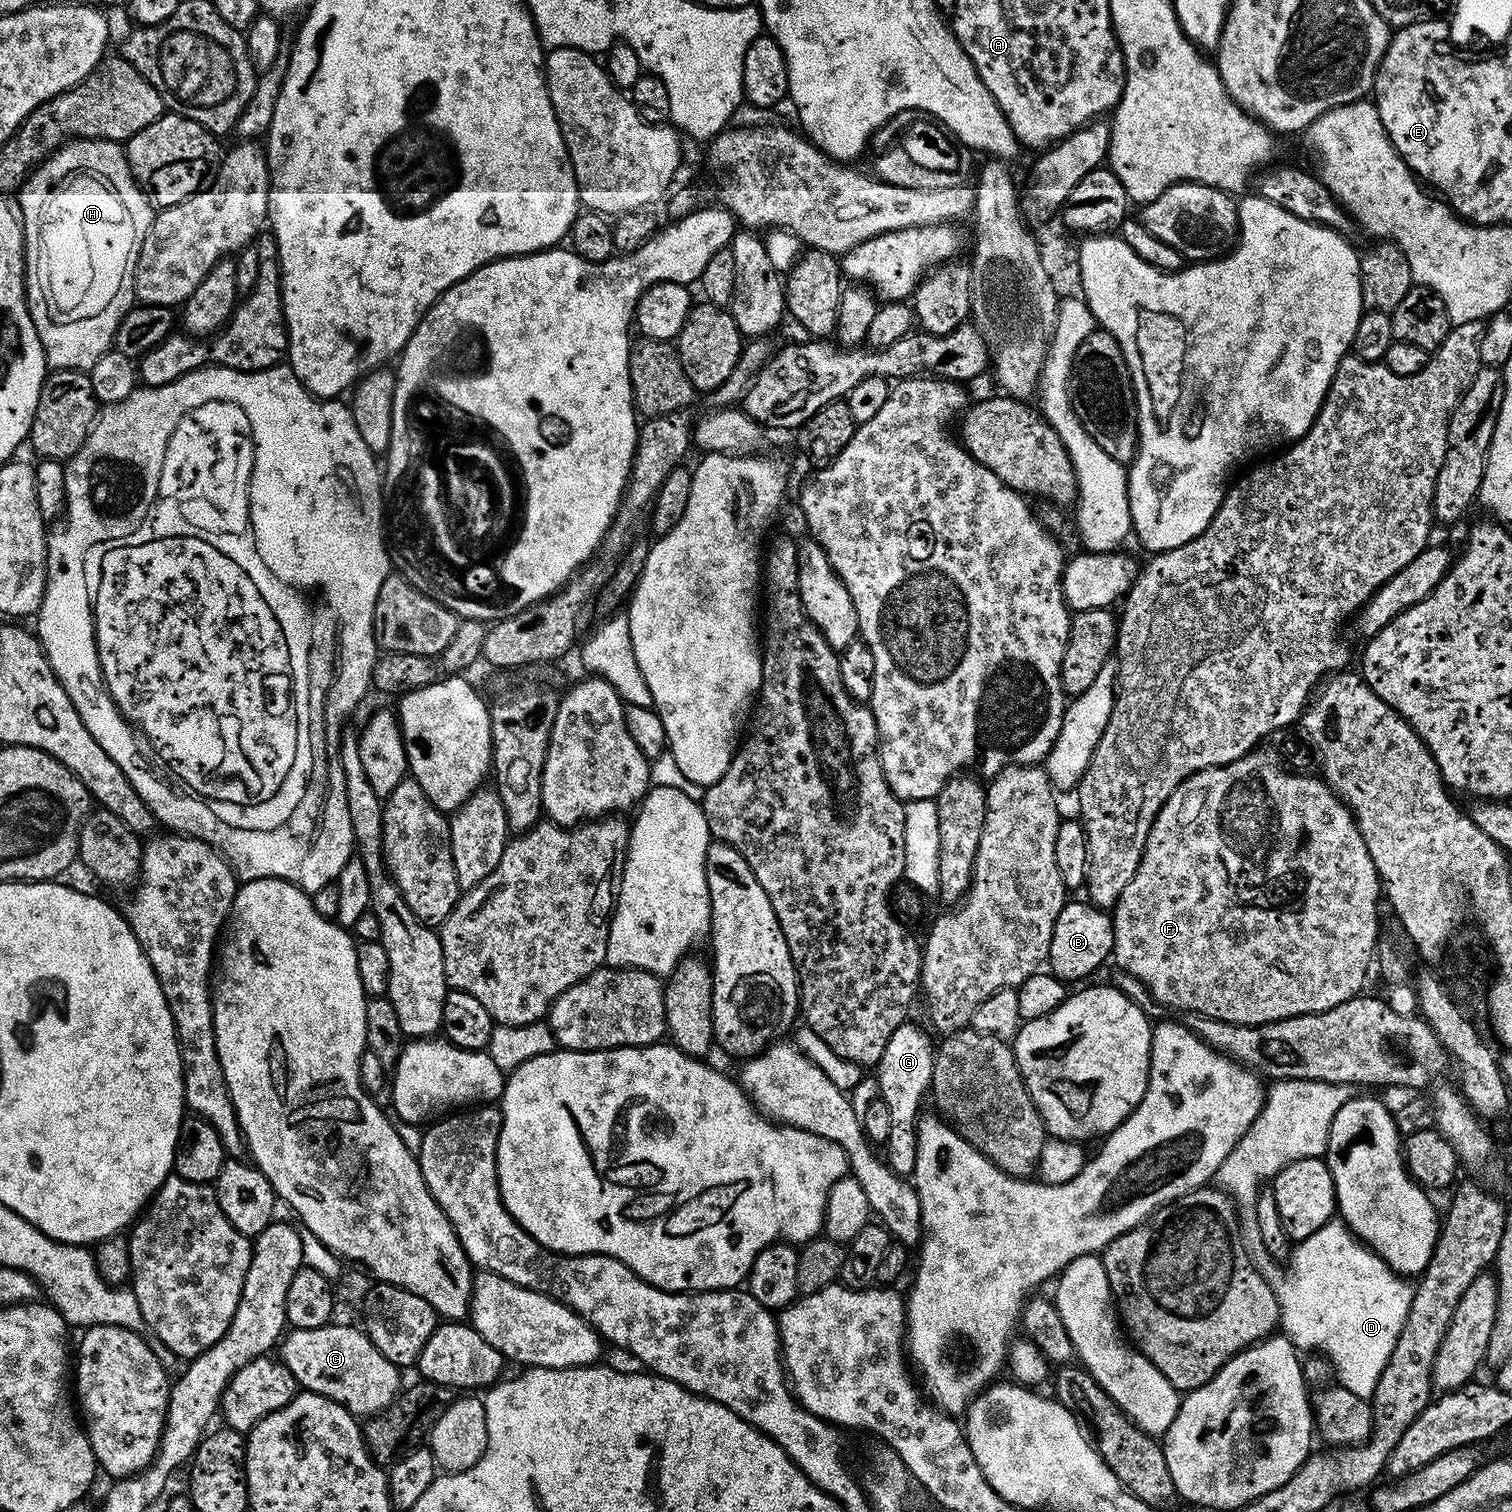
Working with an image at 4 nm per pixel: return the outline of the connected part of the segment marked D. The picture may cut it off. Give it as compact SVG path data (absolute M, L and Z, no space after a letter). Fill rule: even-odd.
M1342 1222L1322 1226L1318 1234L1299 1241L1291 1253L1286 1275L1289 1285L1287 1292L1284 1292L1284 1304L1280 1307L1283 1335L1301 1353L1312 1352L1308 1354L1323 1357L1339 1387L1369 1401L1398 1346L1398 1338L1406 1326L1406 1318L1414 1302L1415 1287L1397 1276L1371 1249L1364 1247Z

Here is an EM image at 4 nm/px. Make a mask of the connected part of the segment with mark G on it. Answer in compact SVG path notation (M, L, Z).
M912 1022L906 1023L895 1031L894 1037L890 1038L890 1043L886 1046L886 1051L876 1068L878 1088L880 1090L878 1094L891 1114L890 1138L884 1148L884 1151L888 1154L888 1156L886 1155L886 1163L891 1171L901 1178L910 1178L915 1175L918 1121L922 1112L920 1106L924 1094L926 1096L931 1089L936 1053L935 1045L933 1044L932 1046L929 1036L914 1026L914 1024Z

